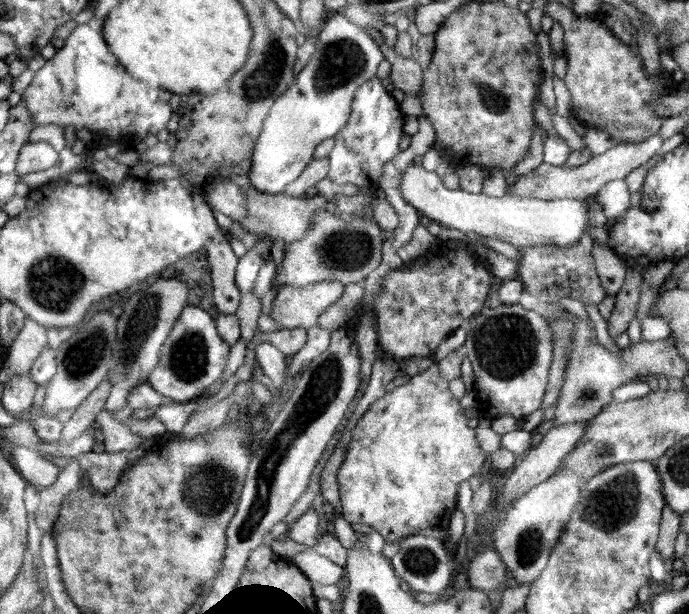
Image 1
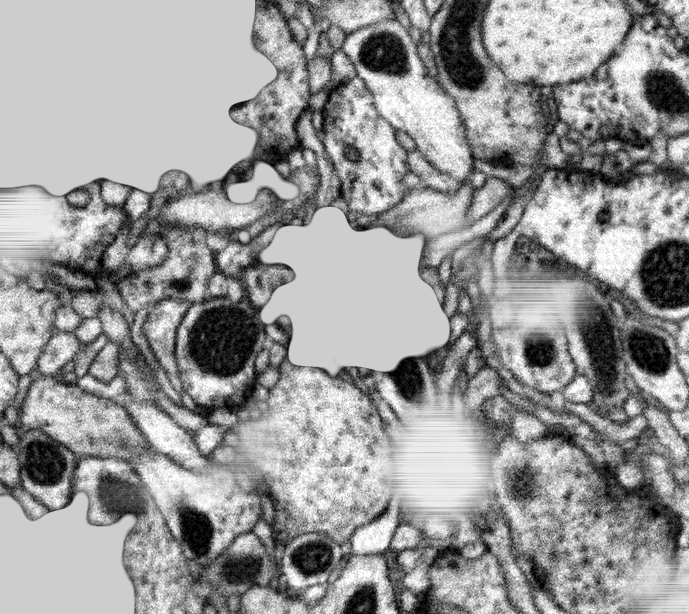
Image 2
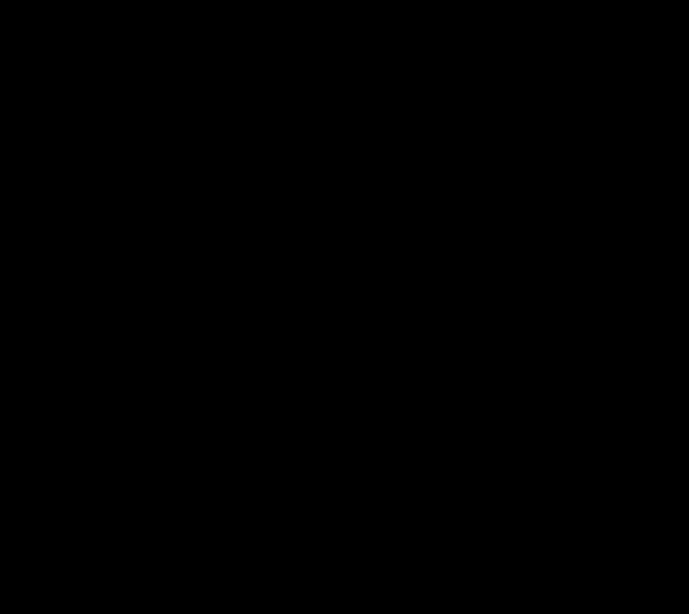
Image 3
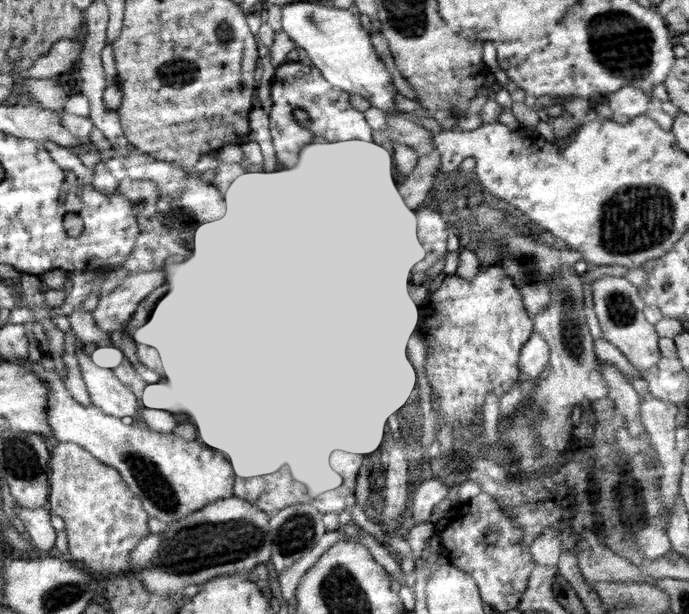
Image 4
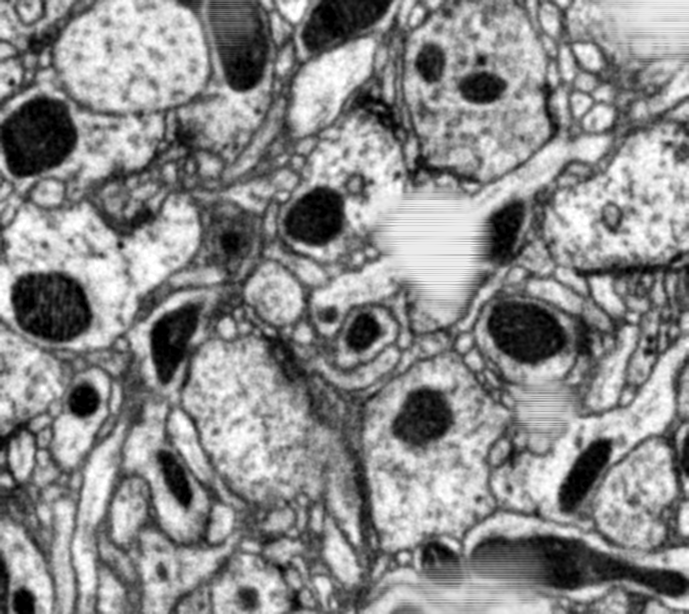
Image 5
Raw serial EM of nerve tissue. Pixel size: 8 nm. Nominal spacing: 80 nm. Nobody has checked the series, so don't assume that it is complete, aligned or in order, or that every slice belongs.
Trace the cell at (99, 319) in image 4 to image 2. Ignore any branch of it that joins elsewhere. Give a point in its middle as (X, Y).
(162, 322)

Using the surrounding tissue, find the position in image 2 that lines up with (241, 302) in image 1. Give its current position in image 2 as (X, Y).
(489, 294)

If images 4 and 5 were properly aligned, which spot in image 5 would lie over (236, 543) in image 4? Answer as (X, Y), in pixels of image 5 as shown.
(501, 562)

